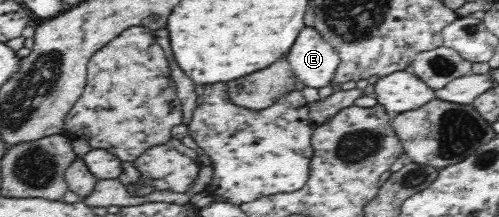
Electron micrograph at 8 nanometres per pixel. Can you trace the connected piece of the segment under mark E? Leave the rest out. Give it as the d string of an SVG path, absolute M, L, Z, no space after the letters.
M304 25L288 52L288 62L298 81L320 89L332 85L340 57L316 27Z

